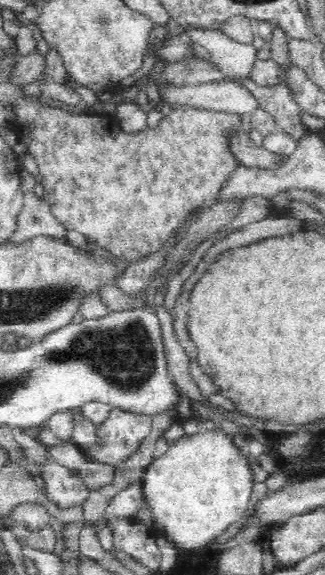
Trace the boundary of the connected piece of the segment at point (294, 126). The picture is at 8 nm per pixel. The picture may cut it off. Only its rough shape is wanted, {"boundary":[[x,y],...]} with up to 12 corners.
{"boundary":[[243,83],[274,117],[277,130],[296,142],[307,128],[287,84]]}

